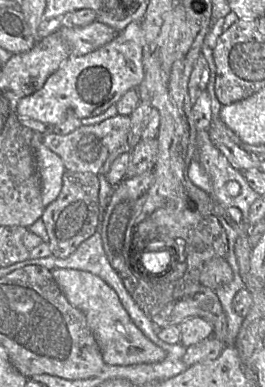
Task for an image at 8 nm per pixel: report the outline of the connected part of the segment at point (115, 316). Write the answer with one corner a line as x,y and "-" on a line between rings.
56,268
52,270
52,276
67,300
85,314
106,365
128,366
165,359
166,352
134,324
116,292
100,277
72,268

